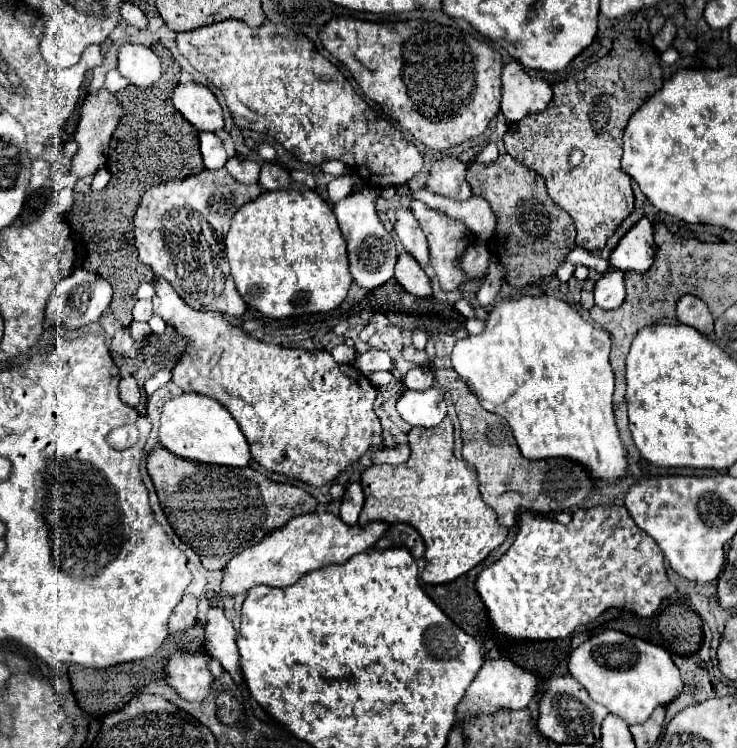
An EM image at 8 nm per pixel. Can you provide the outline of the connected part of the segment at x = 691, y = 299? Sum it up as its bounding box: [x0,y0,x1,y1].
[678,296,714,336]

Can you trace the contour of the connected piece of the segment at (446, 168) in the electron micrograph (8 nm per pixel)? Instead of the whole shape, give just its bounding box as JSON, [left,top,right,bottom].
[424,160,472,200]

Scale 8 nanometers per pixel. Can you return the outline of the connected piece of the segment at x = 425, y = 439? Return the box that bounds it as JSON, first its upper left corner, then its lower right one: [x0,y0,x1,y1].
[360,418,508,584]

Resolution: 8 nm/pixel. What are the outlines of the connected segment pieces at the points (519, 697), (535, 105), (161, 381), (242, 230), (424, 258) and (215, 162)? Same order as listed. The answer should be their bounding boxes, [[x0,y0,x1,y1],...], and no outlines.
[[458,656,538,718],[502,62,552,122],[144,370,172,400],[226,182,352,318],[394,204,428,266],[200,132,228,170]]

